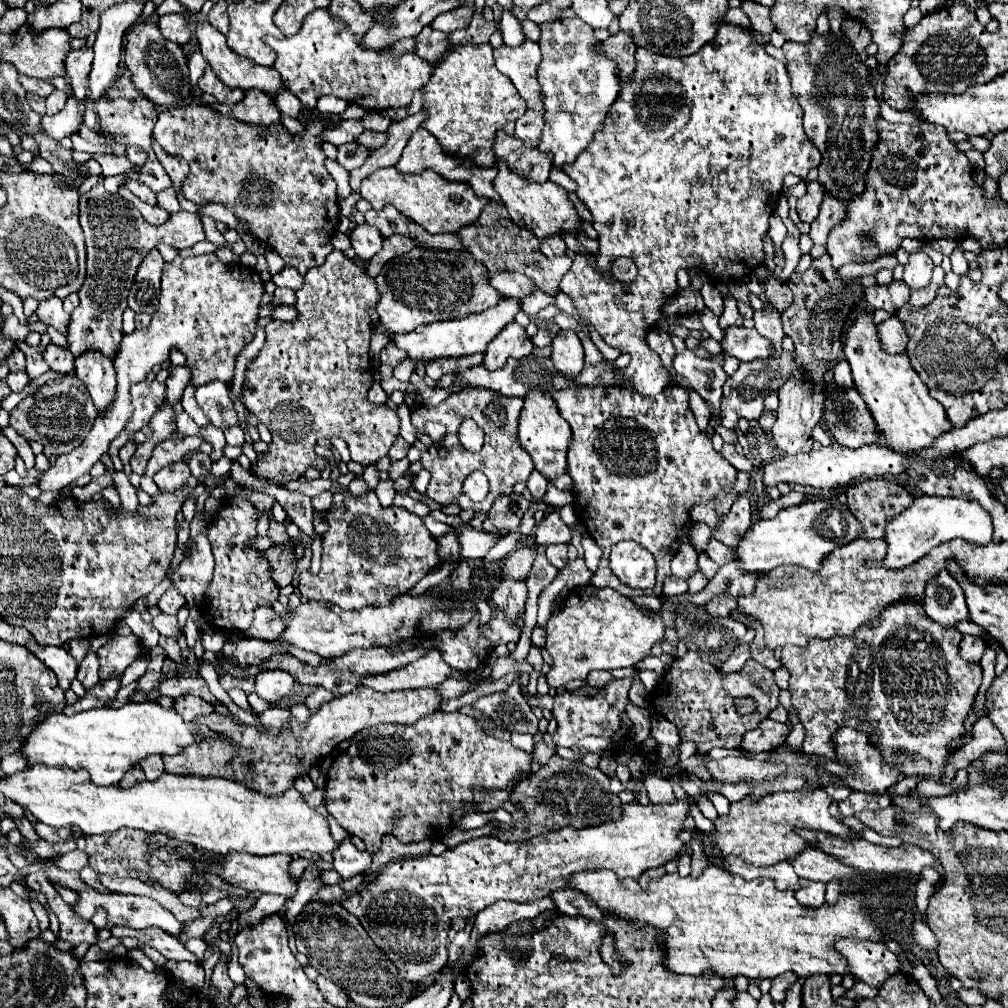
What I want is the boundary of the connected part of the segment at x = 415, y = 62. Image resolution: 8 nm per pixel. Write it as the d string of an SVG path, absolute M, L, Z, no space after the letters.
M319 8L307 16L303 28L295 36L285 36L281 40L265 36L263 40L277 52L273 68L279 72L287 90L291 90L303 106L315 108L317 100L325 94L347 100L367 110L387 110L387 108L407 108L413 100L413 92L427 84L433 68L427 60L421 60L417 54L383 54L383 50L373 50L361 44L363 36L353 34L341 20L335 20L327 8Z

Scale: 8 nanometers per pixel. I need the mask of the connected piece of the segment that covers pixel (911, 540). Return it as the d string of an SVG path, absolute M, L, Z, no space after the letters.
M919 496L913 500L913 504L887 520L885 536L887 542L887 554L883 558L883 564L891 568L905 568L907 564L913 564L921 556L925 556L931 548L939 546L941 542L963 538L975 544L987 544L991 542L993 524L987 510L983 510L981 504L975 504L973 500L963 498L943 498L943 496Z

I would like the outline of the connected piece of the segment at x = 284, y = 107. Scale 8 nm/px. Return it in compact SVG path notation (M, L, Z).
M283 90L281 94L271 96L271 98L273 98L273 102L277 104L277 108L279 108L283 114L287 114L287 116L291 116L291 118L297 118L297 112L299 112L301 104L299 104L299 100L295 100L295 96L291 96L291 92Z

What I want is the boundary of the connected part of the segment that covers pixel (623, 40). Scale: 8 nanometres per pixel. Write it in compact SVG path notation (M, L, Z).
M619 30L615 36L611 36L609 40L603 42L603 50L607 52L607 56L619 60L619 76L621 76L621 84L627 84L629 76L635 70L635 42L633 36L625 30Z

